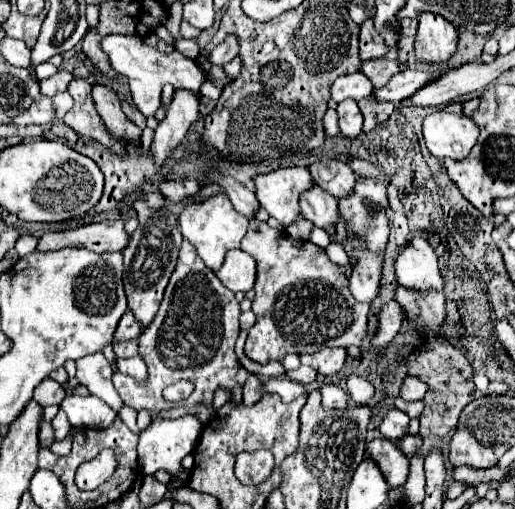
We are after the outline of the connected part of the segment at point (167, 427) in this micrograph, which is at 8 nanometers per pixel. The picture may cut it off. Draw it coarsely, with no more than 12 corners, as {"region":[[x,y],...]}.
{"region":[[194,415],[160,419],[140,433],[140,472],[168,471],[186,487],[182,459],[204,425]]}

